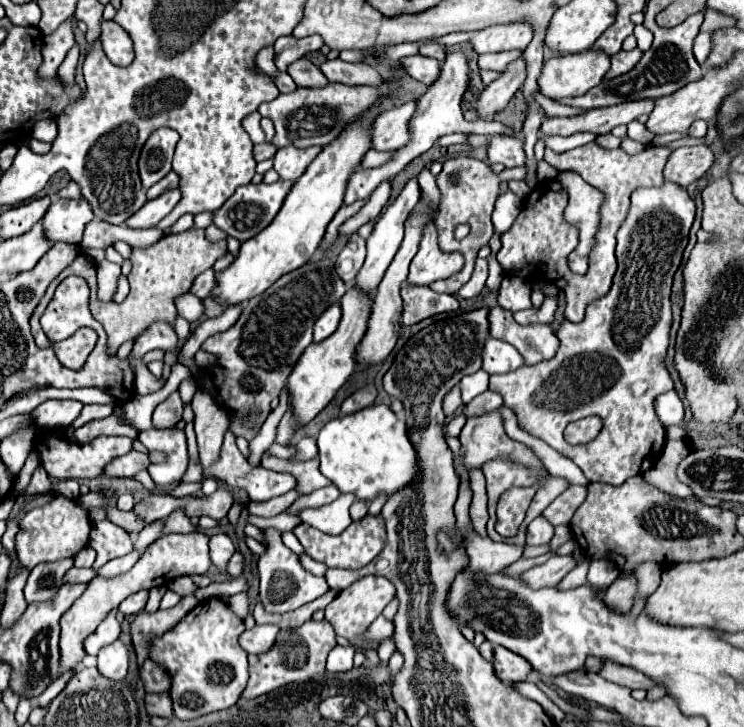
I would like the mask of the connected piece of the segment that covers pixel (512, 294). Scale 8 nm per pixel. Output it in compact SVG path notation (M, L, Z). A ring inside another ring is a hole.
M503 277L501 289L499 289L499 307L505 311L517 313L521 309L531 307L531 285L521 277Z

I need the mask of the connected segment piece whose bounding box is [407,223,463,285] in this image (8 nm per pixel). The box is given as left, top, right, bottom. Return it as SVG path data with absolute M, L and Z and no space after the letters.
M435 225L425 227L419 253L411 261L411 271L407 277L409 285L429 285L437 279L451 277L463 267L463 257L459 253L443 253L437 245Z

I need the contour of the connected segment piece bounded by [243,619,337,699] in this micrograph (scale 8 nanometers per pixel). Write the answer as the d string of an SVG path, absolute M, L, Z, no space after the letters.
M309 619L303 625L295 629L283 629L279 631L277 641L267 653L261 655L249 655L249 683L245 687L243 697L255 699L259 695L265 695L269 691L275 691L279 687L285 687L289 683L305 683L315 677L321 677L325 673L325 659L327 653L337 647L337 635L333 625L327 619L315 621Z

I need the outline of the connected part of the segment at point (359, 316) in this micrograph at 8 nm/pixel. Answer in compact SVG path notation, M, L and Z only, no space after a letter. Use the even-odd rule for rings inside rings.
M357 287L347 289L347 293L341 299L343 317L337 331L329 335L325 341L311 343L299 357L297 365L293 367L293 373L287 379L287 389L291 393L293 409L299 413L301 425L309 423L321 409L325 409L327 403L335 397L337 389L343 387L345 381L353 375L357 367L357 347L367 331L371 305L373 305L373 293L361 291Z

